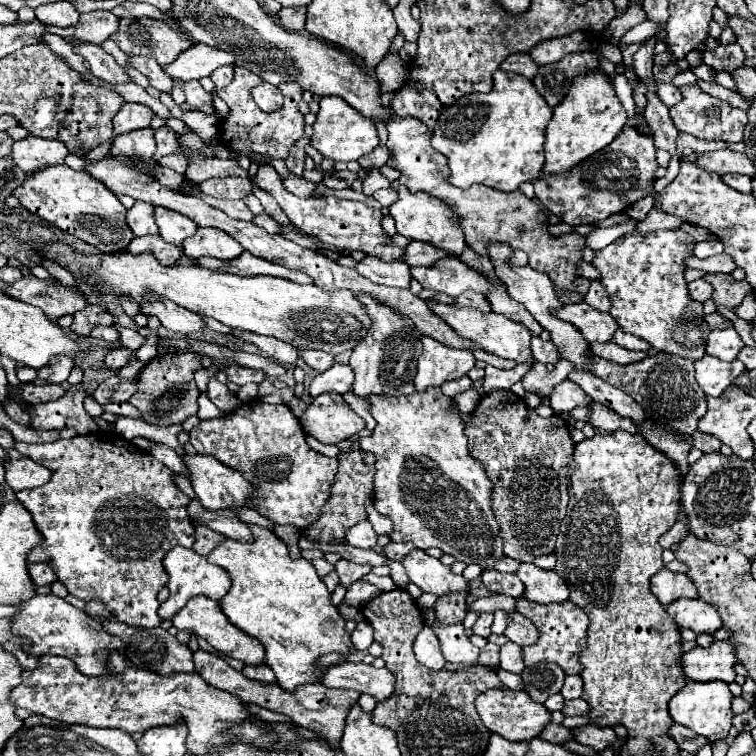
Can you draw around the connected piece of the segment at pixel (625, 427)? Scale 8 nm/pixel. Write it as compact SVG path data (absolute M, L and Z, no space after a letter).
M596 401L590 403L590 419L588 423L600 431L606 431L606 433L614 433L618 429L622 431L628 431L628 433L636 433L636 425L626 419L626 417L620 417L618 413L614 413L612 409L604 407L604 405L598 405Z

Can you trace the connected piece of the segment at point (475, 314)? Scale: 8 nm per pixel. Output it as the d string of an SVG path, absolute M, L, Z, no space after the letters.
M428 299L428 307L440 317L444 319L460 337L466 337L474 343L478 343L484 351L488 353L494 353L502 359L510 359L514 363L528 363L528 365L534 365L534 357L532 357L532 351L530 351L530 339L532 339L532 333L520 325L520 323L514 323L510 321L508 317L504 315L498 315L498 313L482 313L478 309L456 309L452 305L442 305L442 303L436 303L432 299Z

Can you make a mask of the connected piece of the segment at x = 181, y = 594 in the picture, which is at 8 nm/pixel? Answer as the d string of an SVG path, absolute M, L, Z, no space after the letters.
M174 547L166 553L164 561L162 561L166 573L168 573L168 589L170 589L170 597L160 605L158 609L158 615L162 617L162 620L171 620L184 605L190 597L196 597L196 595L206 595L210 599L216 599L220 601L228 589L230 589L230 577L224 569L218 569L216 565L208 563L206 557L194 553L192 549L186 549L186 547Z

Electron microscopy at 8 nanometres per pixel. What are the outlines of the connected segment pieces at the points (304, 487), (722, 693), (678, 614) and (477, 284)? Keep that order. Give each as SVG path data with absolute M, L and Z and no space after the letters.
M262 401L242 403L240 409L228 415L210 421L200 421L200 425L190 431L190 443L198 453L212 455L220 463L238 469L244 475L244 479L248 479L256 489L256 499L250 497L248 505L274 525L294 525L298 529L306 529L306 525L316 521L322 505L326 503L326 497L330 495L330 485L338 471L336 459L330 459L308 447L302 427L294 413L288 409L288 405L268 405Z
M686 681L686 685L670 699L670 715L674 723L686 725L692 731L696 731L702 737L710 737L710 741L724 739L732 727L732 693L728 689L728 683L722 681L708 681L708 683L698 683L698 681Z
M676 599L674 603L666 605L666 613L680 629L692 629L696 635L714 633L722 627L718 611L698 599Z
M442 257L430 267L412 267L414 279L424 287L436 293L446 293L450 297L458 297L460 293L472 289L482 295L488 295L490 283L480 273L472 271L458 257Z

